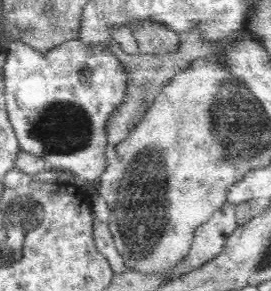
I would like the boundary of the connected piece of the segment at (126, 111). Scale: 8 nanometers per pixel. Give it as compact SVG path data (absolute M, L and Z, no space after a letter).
M199 30L190 31L190 33L184 31L183 34L179 35L179 50L175 54L165 55L144 55L141 53L137 56L128 55L123 52L119 43L113 39L110 40L109 46L111 46L113 54L120 59L121 65L127 70L129 85L127 85L124 102L110 113L110 118L106 123L106 136L109 147L117 148L125 139L128 139L129 133L141 121L141 117L151 107L151 103L153 103L155 97L161 93L161 89L165 88L168 82L171 82L171 79L175 75L186 71L193 61L197 61L201 57L207 57L207 55L213 53L223 43L203 40L201 34L199 34Z

